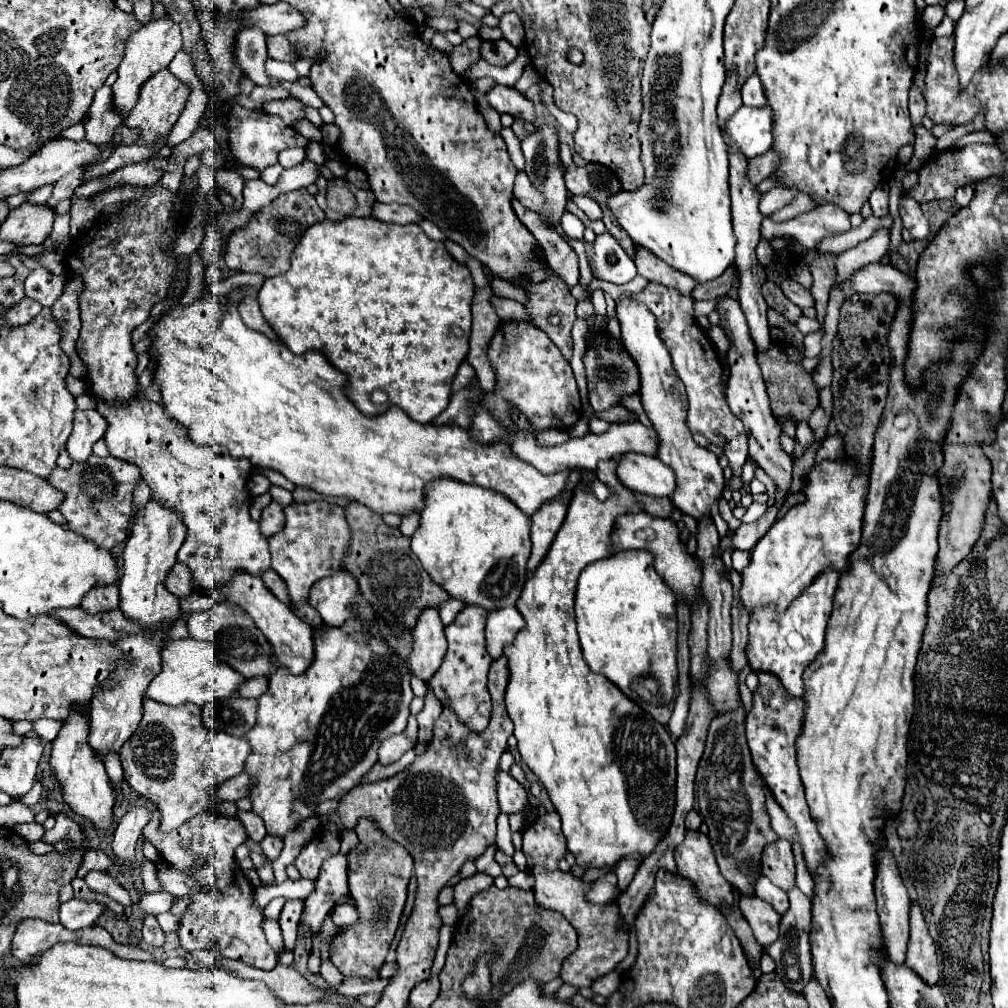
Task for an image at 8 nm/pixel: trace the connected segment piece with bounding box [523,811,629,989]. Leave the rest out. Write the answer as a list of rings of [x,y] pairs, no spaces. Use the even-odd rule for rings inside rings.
[[[547,813],[539,817],[539,821],[525,829],[523,833],[523,853],[527,857],[527,869],[535,877],[535,903],[541,909],[559,911],[577,931],[579,945],[577,949],[563,961],[561,965],[561,979],[563,983],[569,983],[577,989],[591,987],[591,983],[605,973],[613,971],[619,961],[625,959],[629,949],[629,937],[623,931],[617,931],[617,921],[621,919],[617,905],[591,905],[585,901],[585,893],[589,891],[589,883],[583,883],[581,879],[563,873],[557,863],[565,857],[565,837],[561,833],[561,821],[559,815]]]

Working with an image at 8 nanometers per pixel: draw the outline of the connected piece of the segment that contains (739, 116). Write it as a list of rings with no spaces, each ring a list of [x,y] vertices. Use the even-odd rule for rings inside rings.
[[[739,107],[731,119],[723,125],[723,141],[735,145],[739,153],[747,159],[763,155],[771,149],[773,143],[773,113],[769,107]]]

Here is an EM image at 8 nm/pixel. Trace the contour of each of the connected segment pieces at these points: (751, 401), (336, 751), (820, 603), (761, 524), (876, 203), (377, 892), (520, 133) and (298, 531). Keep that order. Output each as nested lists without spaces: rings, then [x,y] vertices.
[[[723,295],[717,299],[717,313],[719,313],[719,325],[723,327],[727,339],[729,339],[729,351],[727,351],[727,363],[731,369],[729,375],[729,383],[727,383],[727,405],[733,411],[733,415],[743,421],[745,431],[747,431],[747,443],[749,443],[749,455],[751,459],[755,459],[765,473],[775,481],[775,485],[787,493],[789,485],[791,485],[791,471],[793,471],[793,457],[787,455],[781,445],[779,445],[779,423],[777,419],[771,415],[771,407],[769,407],[769,399],[767,399],[767,391],[765,391],[765,383],[761,377],[761,369],[755,361],[755,345],[749,337],[749,327],[745,321],[745,315],[739,307],[739,301]]]
[[[347,619],[341,627],[317,629],[313,643],[315,657],[305,673],[291,675],[287,667],[279,667],[269,677],[269,689],[259,697],[257,725],[245,735],[251,743],[245,773],[257,779],[257,787],[251,789],[249,799],[253,811],[263,817],[269,835],[283,837],[301,821],[315,815],[315,807],[321,801],[339,801],[375,765],[381,741],[403,733],[409,717],[409,703],[413,699],[409,669],[385,643],[375,623]]]
[[[829,567],[819,577],[815,577],[815,583],[811,583],[811,587],[807,587],[807,591],[803,591],[803,595],[799,595],[799,599],[795,599],[795,603],[791,603],[785,613],[777,613],[773,605],[749,613],[751,621],[747,657],[751,669],[775,673],[793,697],[803,697],[803,671],[815,661],[817,655],[823,653],[825,629],[833,611],[833,595],[837,583],[839,575]]]
[[[775,503],[771,509],[767,509],[769,515],[767,515],[767,511],[765,511],[765,515],[763,515],[759,521],[753,523],[742,522],[739,531],[735,533],[735,539],[731,539],[731,545],[733,545],[735,549],[745,549],[745,551],[753,549],[755,543],[759,541],[759,537],[765,535],[765,531],[773,525],[775,519],[771,519],[771,517],[775,517],[781,507],[783,507],[783,503]]]
[[[877,187],[871,197],[869,197],[869,203],[871,203],[871,209],[873,209],[873,215],[877,217],[885,217],[889,213],[889,189],[887,187]]]
[[[363,819],[355,831],[361,843],[347,853],[347,859],[349,895],[359,913],[359,921],[341,927],[341,931],[333,935],[329,943],[329,959],[345,977],[377,979],[405,907],[407,883],[413,873],[413,859],[403,845],[383,839],[383,833],[367,819]]]
[[[515,119],[515,123],[513,123],[513,133],[517,135],[517,139],[525,139],[527,135],[531,135],[531,133],[535,133],[535,125],[531,125],[531,123],[527,123],[527,121],[523,121],[523,119]]]
[[[311,501],[311,503],[291,503],[283,507],[285,527],[283,531],[269,537],[271,567],[287,583],[289,599],[293,603],[291,611],[309,623],[313,629],[319,625],[319,613],[309,605],[309,589],[323,577],[329,577],[337,571],[343,571],[343,557],[351,541],[351,529],[345,519],[343,507],[329,501]]]

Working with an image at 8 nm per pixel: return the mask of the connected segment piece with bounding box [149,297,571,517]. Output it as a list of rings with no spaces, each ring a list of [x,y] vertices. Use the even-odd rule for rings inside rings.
[[[201,297],[197,299],[195,303],[191,303],[189,307],[175,307],[173,311],[169,311],[151,331],[149,335],[153,337],[153,345],[151,345],[151,351],[157,355],[157,367],[155,367],[155,381],[159,383],[161,387],[161,395],[163,395],[163,407],[167,411],[167,415],[171,415],[171,419],[175,419],[177,423],[181,423],[189,437],[195,439],[195,443],[201,443],[201,445],[225,445],[235,457],[245,457],[251,461],[253,467],[269,467],[273,471],[279,471],[281,475],[285,475],[289,481],[293,481],[295,485],[303,485],[303,487],[309,487],[313,489],[315,493],[321,493],[321,495],[329,495],[329,497],[349,497],[349,499],[355,499],[359,503],[363,503],[365,507],[369,507],[371,511],[379,513],[379,515],[385,515],[385,513],[395,513],[395,515],[409,515],[409,513],[419,513],[423,507],[425,507],[425,487],[427,483],[431,483],[433,479],[441,479],[441,477],[449,477],[449,479],[455,479],[455,481],[461,481],[461,483],[473,483],[473,485],[481,485],[485,489],[491,489],[491,491],[499,491],[501,495],[505,495],[507,499],[511,499],[527,517],[533,517],[543,503],[551,501],[551,499],[557,499],[563,495],[563,491],[567,489],[567,479],[569,479],[569,471],[571,469],[565,469],[565,471],[559,471],[559,473],[553,473],[553,475],[543,475],[539,473],[535,467],[531,467],[529,463],[525,463],[523,459],[519,459],[511,447],[503,441],[497,441],[497,443],[489,443],[489,445],[483,445],[483,443],[477,443],[469,437],[469,433],[457,425],[433,425],[433,423],[415,423],[413,419],[407,417],[405,411],[401,411],[399,407],[391,407],[387,409],[387,413],[381,413],[381,415],[363,415],[349,399],[347,399],[347,393],[345,393],[345,383],[347,383],[347,375],[343,375],[339,369],[335,369],[327,357],[323,353],[317,353],[317,351],[307,351],[303,355],[295,355],[291,353],[285,345],[277,345],[275,341],[267,339],[263,333],[257,333],[257,331],[251,331],[241,319],[239,319],[239,311],[235,305],[229,305],[225,311],[217,311],[217,303],[213,303],[211,299],[207,297]],[[219,319],[219,325],[211,325],[211,321]]]

